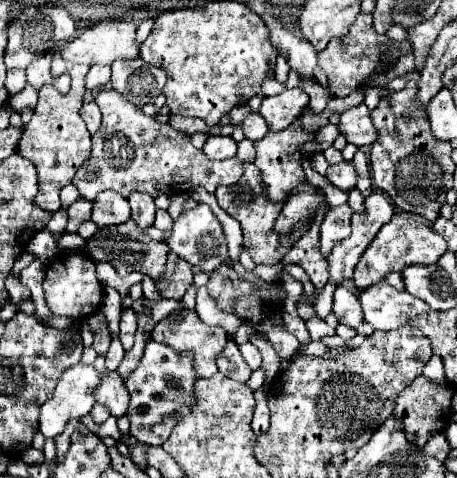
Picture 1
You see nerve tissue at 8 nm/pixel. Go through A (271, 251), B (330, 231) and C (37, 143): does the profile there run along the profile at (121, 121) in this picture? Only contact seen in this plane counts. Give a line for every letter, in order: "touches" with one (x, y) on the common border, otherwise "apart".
A: touches (233, 183)
B: apart
C: touches (85, 161)

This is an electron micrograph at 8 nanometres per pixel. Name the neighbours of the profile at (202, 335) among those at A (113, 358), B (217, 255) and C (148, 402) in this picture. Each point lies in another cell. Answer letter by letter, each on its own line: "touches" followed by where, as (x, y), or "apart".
A: apart
B: apart
C: touches (179, 351)

